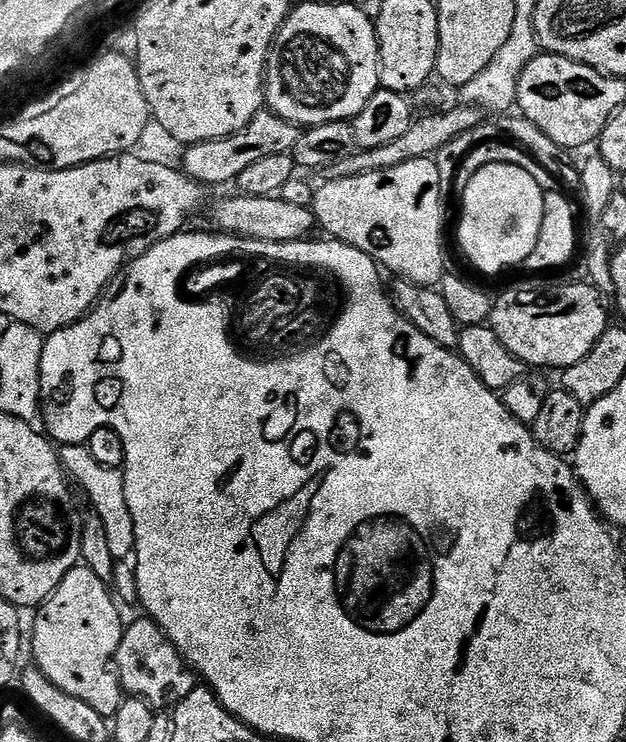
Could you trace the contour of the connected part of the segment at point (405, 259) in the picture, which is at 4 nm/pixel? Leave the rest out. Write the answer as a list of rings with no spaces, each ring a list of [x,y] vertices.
[[[432,158],[422,160],[407,160],[402,162],[402,166],[390,166],[386,170],[378,170],[377,172],[367,172],[366,174],[358,174],[357,176],[347,176],[346,178],[329,179],[329,184],[319,185],[316,188],[316,197],[312,203],[312,215],[315,223],[325,228],[327,235],[334,240],[341,240],[343,244],[354,246],[358,250],[362,250],[365,254],[375,260],[381,269],[393,272],[393,277],[408,280],[412,284],[421,284],[423,288],[431,288],[439,285],[440,281],[446,275],[444,269],[444,180],[440,177],[440,168],[436,165],[437,161]]]

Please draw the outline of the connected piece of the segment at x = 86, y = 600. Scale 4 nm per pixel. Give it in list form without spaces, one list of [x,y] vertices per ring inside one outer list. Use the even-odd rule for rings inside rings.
[[[77,566],[39,605],[35,613],[36,625],[32,628],[35,667],[46,674],[58,690],[86,702],[86,706],[94,706],[94,710],[105,718],[115,717],[126,698],[120,687],[120,677],[110,670],[126,627],[125,621],[120,621],[119,610],[113,589],[104,584],[93,570]]]

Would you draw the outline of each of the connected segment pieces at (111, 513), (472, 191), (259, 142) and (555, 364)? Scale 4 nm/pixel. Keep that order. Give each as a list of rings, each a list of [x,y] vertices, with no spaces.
[[[69,442],[59,449],[60,463],[64,471],[77,485],[84,487],[88,500],[92,503],[91,511],[102,520],[106,530],[107,545],[113,558],[118,560],[129,559],[136,550],[136,535],[134,534],[134,518],[130,518],[130,506],[126,506],[126,486],[124,474],[119,467],[111,468],[103,464],[94,453],[80,444]]]
[[[482,166],[462,190],[464,197],[460,200],[460,225],[456,228],[456,236],[465,258],[488,276],[496,276],[507,268],[519,269],[538,243],[544,194],[522,166]]]
[[[262,110],[258,114],[254,114],[250,123],[242,130],[238,130],[238,134],[230,134],[226,138],[218,138],[210,142],[187,145],[183,149],[182,170],[191,180],[196,180],[205,186],[231,185],[238,178],[238,174],[242,174],[242,170],[246,170],[246,166],[251,166],[262,158],[271,158],[274,154],[291,153],[300,133],[301,129],[289,120],[282,119],[270,110]]]
[[[588,282],[568,284],[545,300],[540,300],[536,288],[508,288],[495,297],[490,326],[502,338],[502,346],[525,366],[563,370],[586,358],[594,350],[594,342],[609,328],[608,312],[600,300],[601,293]]]

